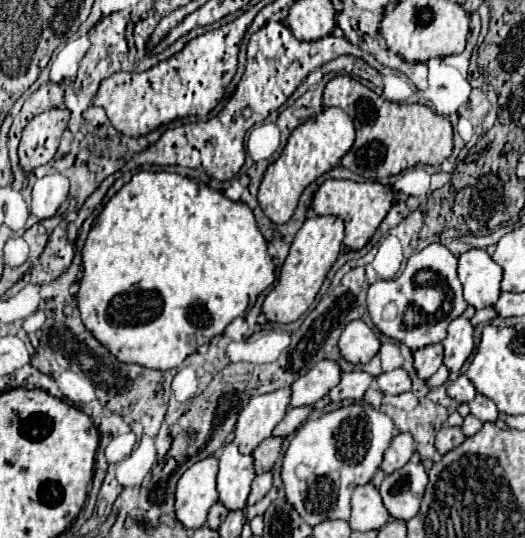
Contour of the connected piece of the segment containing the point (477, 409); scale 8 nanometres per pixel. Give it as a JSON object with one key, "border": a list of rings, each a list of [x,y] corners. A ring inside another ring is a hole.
{"border":[[[476,393],[476,397],[468,403],[472,415],[476,415],[480,421],[496,421],[498,419],[498,409],[492,399]]]}

